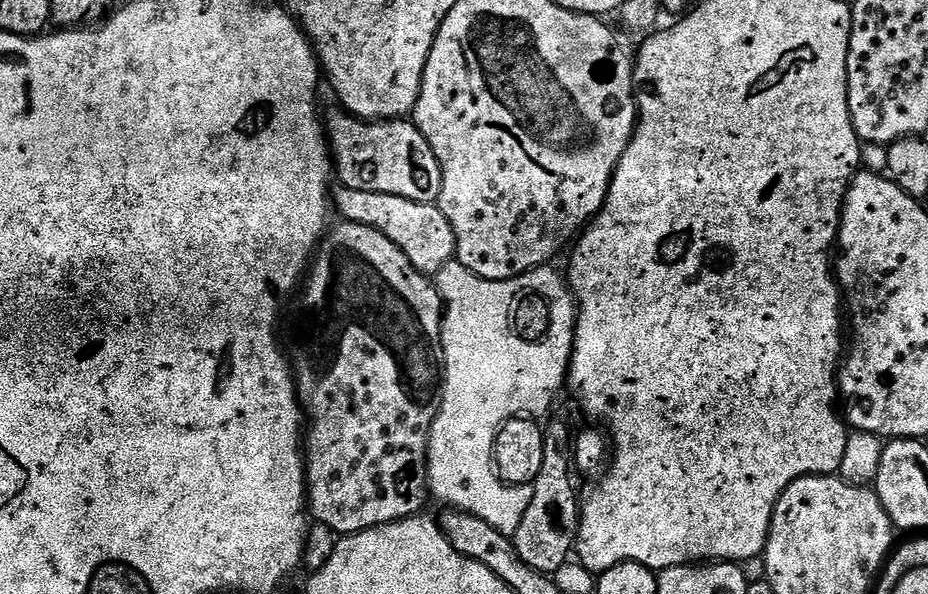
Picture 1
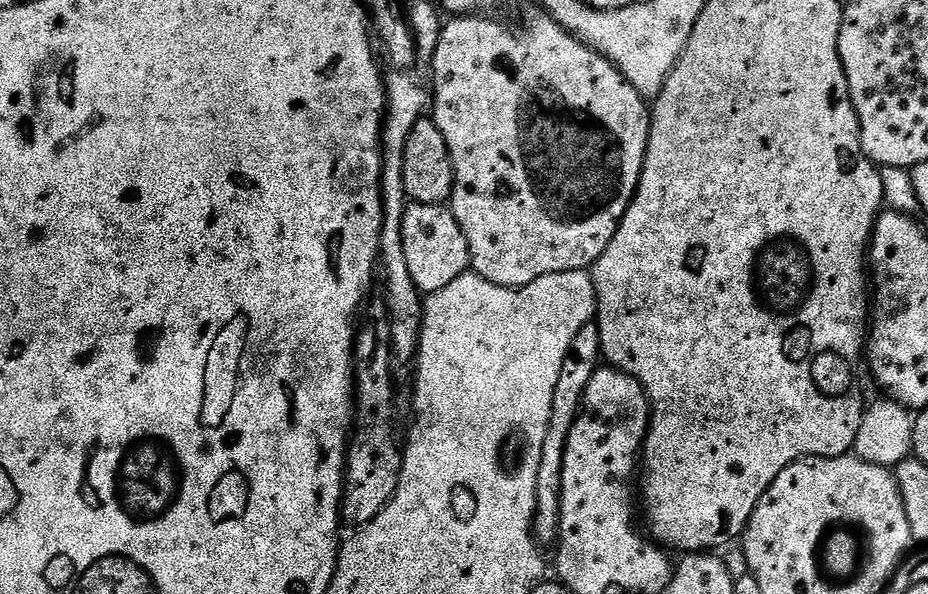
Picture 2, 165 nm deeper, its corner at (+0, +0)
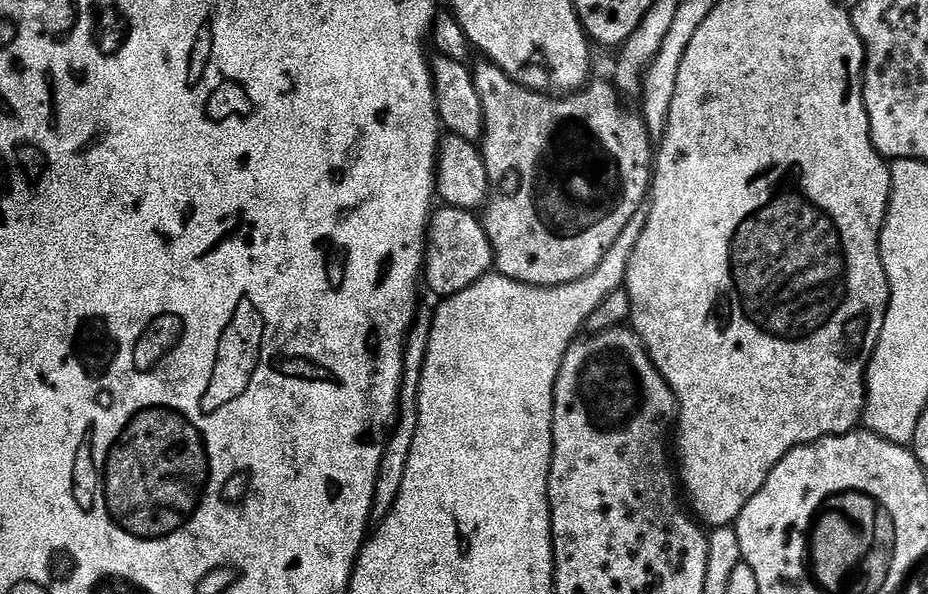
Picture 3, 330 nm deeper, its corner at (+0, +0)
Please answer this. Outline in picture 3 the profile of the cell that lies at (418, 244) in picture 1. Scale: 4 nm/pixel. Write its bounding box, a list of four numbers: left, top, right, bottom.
[422,206,493,298]

